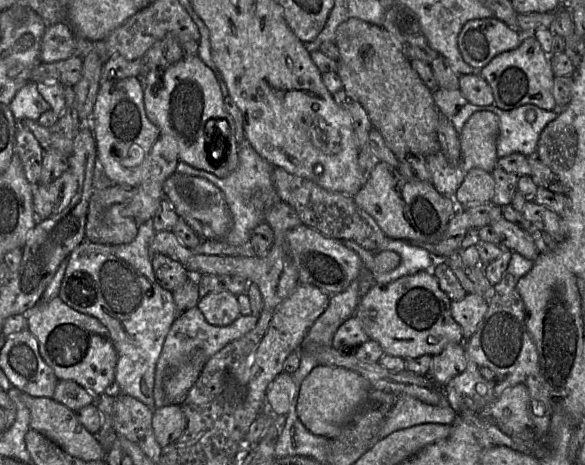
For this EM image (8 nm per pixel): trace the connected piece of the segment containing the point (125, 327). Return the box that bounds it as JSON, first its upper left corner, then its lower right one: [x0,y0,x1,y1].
[40,220,179,412]

